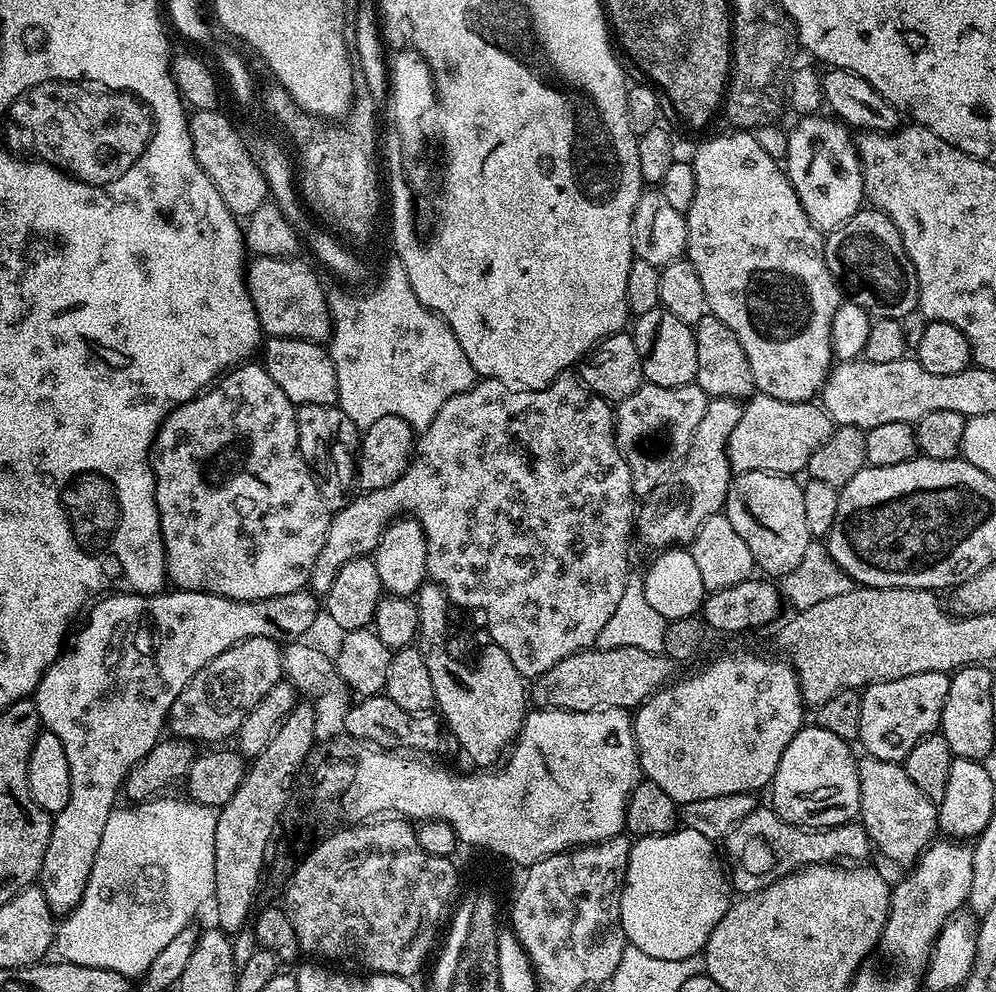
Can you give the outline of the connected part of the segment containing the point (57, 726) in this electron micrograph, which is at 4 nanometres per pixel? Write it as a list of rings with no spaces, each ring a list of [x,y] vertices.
[[[165,590],[155,596],[118,592],[105,594],[91,605],[87,613],[88,621],[71,633],[58,659],[42,674],[34,693],[40,723],[62,742],[70,770],[70,800],[61,812],[55,813],[50,842],[46,846],[46,858],[38,877],[38,886],[46,894],[46,902],[56,918],[67,916],[76,909],[78,902],[82,902],[82,894],[86,894],[86,882],[90,882],[90,870],[94,870],[98,842],[102,842],[102,830],[106,830],[106,818],[110,818],[117,807],[116,795],[121,795],[128,771],[135,766],[132,760],[132,656],[124,660],[124,676],[120,676],[116,684],[112,684],[112,680],[104,680],[104,616],[112,616],[112,612],[120,616],[120,608],[124,608],[128,616],[132,616],[132,608],[142,608],[142,616],[156,616],[156,634],[168,632],[168,638],[178,636],[182,640],[182,682],[190,682],[190,678],[194,678],[202,666],[218,658],[218,654],[230,650],[230,646],[248,638],[292,642],[307,637],[304,635],[315,626],[316,615],[322,612],[321,601],[312,590],[278,594],[274,598],[253,601],[232,600],[207,590]]]

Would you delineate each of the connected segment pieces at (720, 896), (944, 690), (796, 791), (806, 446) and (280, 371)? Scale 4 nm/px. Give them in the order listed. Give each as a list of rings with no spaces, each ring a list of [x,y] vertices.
[[[681,827],[664,836],[641,836],[628,855],[620,917],[625,941],[650,958],[681,960],[701,955],[730,903],[730,880],[716,861],[713,841]]]
[[[927,672],[910,674],[881,684],[869,684],[863,689],[862,726],[859,743],[869,757],[874,760],[903,762],[918,746],[922,738],[933,735],[940,727],[942,706],[950,690],[950,676],[947,672]]]
[[[815,726],[801,728],[798,734],[794,734],[790,746],[786,746],[770,785],[770,804],[774,811],[786,822],[800,828],[833,828],[853,823],[860,815],[860,770],[857,757],[852,757],[852,748],[849,741],[838,738],[838,734],[830,734],[830,730]]]
[[[753,395],[743,405],[741,417],[728,440],[729,466],[733,473],[776,472],[795,477],[805,471],[808,459],[831,438],[832,419],[816,402],[782,402],[778,398]]]
[[[289,336],[271,337],[263,345],[264,357],[262,363],[270,378],[282,386],[282,394],[290,398],[293,404],[336,404],[338,401],[338,374],[334,374],[334,362],[332,355],[329,354],[327,347],[323,343],[314,340],[295,340]]]

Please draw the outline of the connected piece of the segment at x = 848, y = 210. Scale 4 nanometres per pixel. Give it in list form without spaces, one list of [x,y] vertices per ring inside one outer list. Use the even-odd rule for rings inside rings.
[[[824,114],[801,116],[795,121],[797,124],[793,126],[792,133],[788,136],[786,171],[789,182],[794,186],[802,202],[802,210],[806,210],[814,227],[820,229],[821,233],[827,234],[843,226],[854,213],[859,212],[866,197],[860,169],[860,155],[856,152],[853,133],[845,125],[825,116]]]

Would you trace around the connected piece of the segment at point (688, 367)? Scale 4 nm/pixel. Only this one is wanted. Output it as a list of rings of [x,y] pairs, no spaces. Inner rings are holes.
[[[663,306],[635,317],[630,331],[634,346],[638,346],[638,358],[642,358],[642,374],[647,383],[654,386],[686,386],[693,383],[698,370],[698,350],[693,325],[674,318]]]

